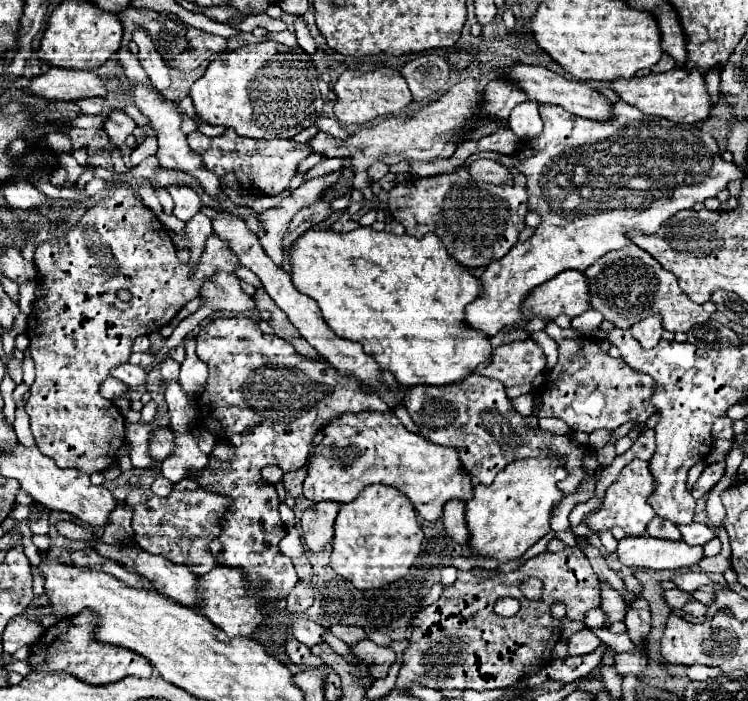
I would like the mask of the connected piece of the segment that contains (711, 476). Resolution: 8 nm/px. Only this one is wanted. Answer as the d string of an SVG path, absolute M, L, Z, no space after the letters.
M715 462L715 464L709 464L703 474L699 476L699 480L695 482L693 486L693 496L695 498L701 498L703 494L707 494L719 480L721 476L725 474L725 462Z

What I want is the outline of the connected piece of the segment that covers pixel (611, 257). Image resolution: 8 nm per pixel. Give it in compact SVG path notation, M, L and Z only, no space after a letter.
M631 244L623 250L613 250L601 256L587 270L587 284L591 286L591 308L599 310L615 328L629 330L641 318L651 314L661 316L663 328L669 332L689 332L693 326L707 322L709 314L703 306L691 302L677 284L677 278L665 270L651 254Z

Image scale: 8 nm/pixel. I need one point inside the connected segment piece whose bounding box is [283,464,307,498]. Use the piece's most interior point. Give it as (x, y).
(293, 482)

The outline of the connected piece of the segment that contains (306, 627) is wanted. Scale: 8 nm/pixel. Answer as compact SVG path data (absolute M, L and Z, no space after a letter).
M293 620L293 622L289 624L289 628L291 628L293 636L295 636L299 642L303 642L305 646L309 646L309 648L315 646L315 644L319 644L319 642L323 642L323 634L327 632L327 628L315 624L315 622L311 622L311 620Z

